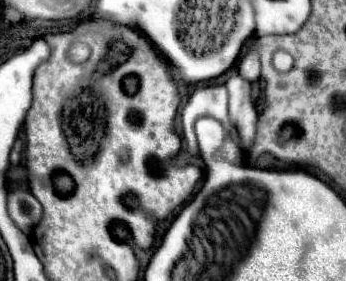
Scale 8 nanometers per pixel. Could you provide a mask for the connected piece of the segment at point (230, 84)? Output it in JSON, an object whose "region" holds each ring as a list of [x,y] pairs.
{"region":[[[236,74],[226,82],[226,88],[230,94],[230,122],[238,130],[238,136],[244,144],[242,148],[248,150],[252,146],[258,120],[258,112],[250,98],[250,82]]]}

